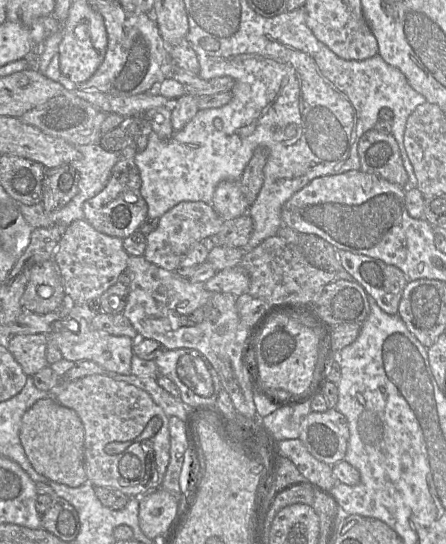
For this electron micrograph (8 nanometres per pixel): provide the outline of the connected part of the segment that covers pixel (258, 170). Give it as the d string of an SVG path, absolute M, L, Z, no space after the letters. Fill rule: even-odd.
M258 146L246 165L240 178L240 186L243 194L252 205L264 182L264 167L269 157L269 149L265 146Z

